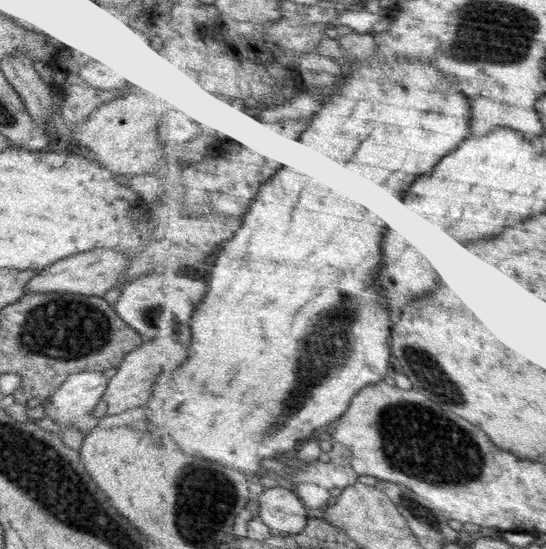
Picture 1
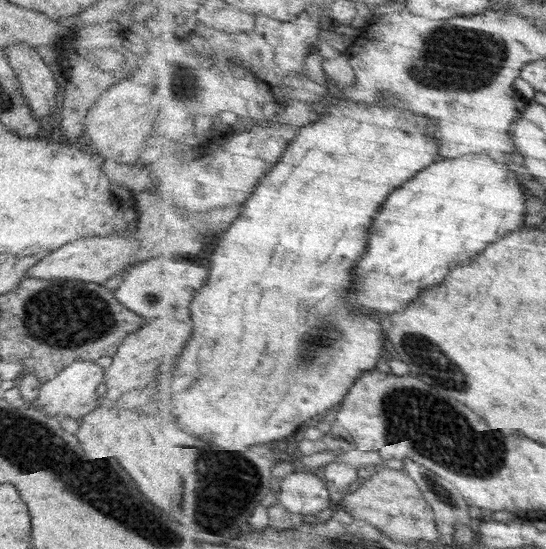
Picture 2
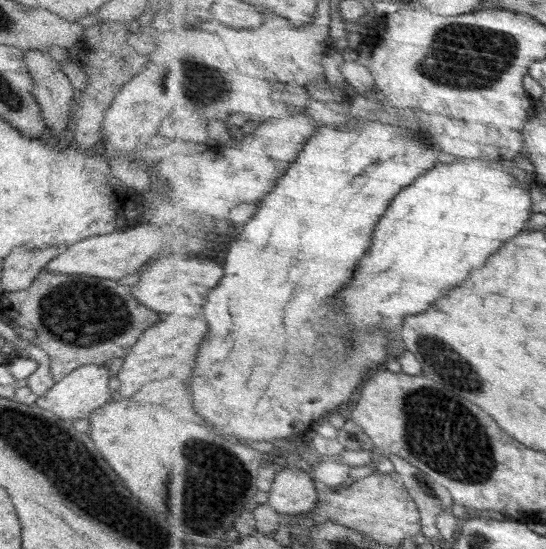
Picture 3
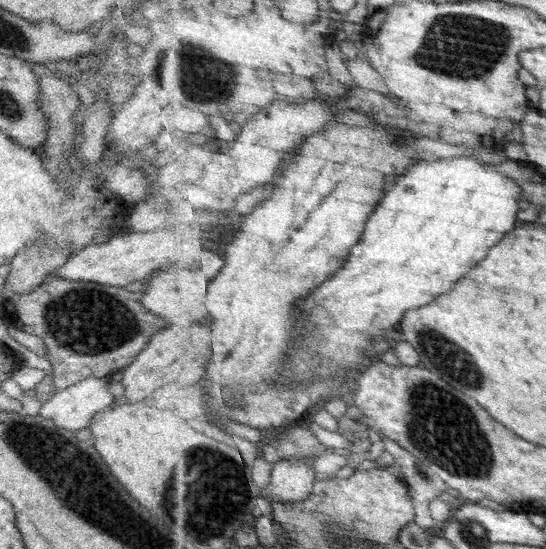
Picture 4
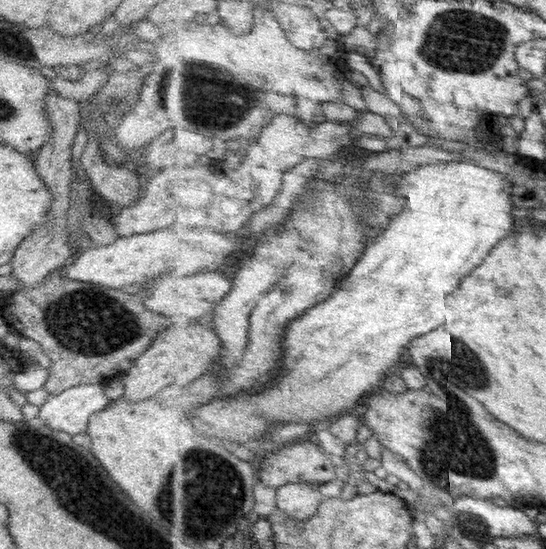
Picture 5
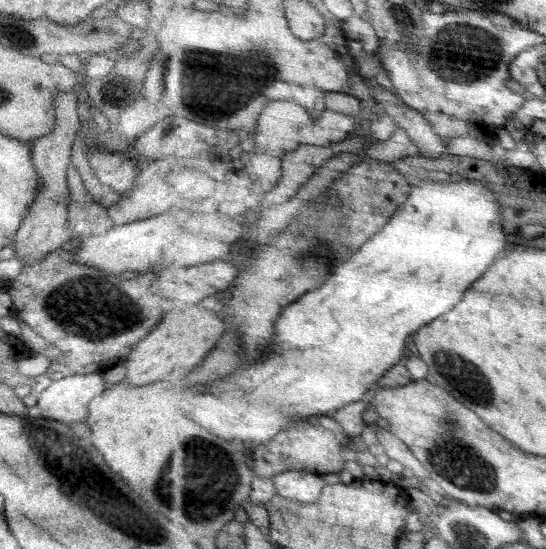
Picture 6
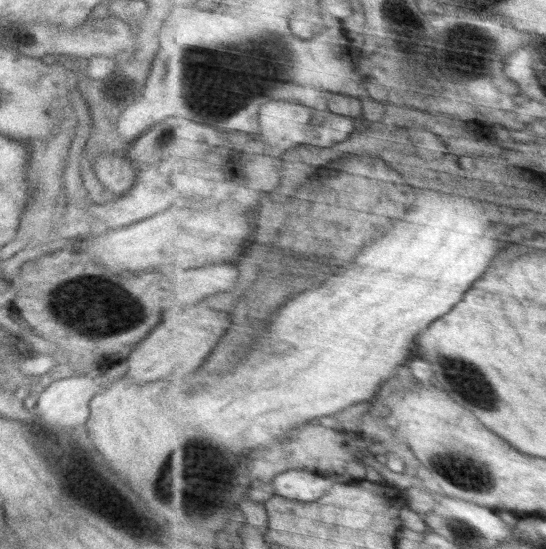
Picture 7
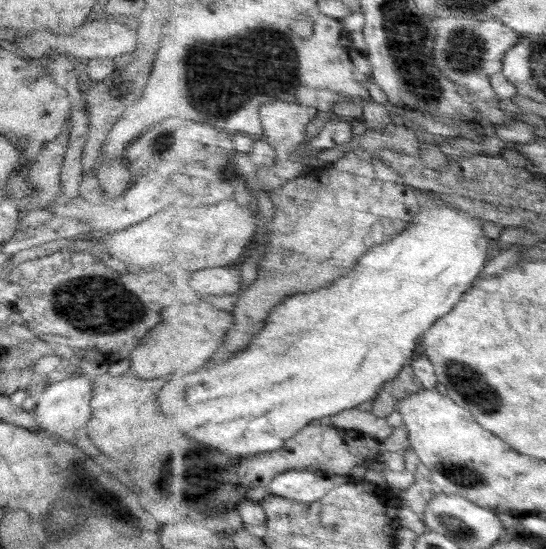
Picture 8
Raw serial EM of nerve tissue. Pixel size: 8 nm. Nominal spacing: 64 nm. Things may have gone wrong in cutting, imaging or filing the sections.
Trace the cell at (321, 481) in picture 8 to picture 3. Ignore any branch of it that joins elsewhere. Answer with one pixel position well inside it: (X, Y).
(294, 492)

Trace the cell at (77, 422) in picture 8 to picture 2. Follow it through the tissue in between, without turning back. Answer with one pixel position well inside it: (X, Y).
(73, 393)

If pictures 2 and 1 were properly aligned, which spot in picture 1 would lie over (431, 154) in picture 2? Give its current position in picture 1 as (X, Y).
(454, 136)

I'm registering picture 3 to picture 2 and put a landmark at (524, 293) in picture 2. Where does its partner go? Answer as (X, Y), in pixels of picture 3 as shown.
(536, 292)

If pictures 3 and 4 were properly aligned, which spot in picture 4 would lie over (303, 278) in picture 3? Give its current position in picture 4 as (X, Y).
(300, 269)

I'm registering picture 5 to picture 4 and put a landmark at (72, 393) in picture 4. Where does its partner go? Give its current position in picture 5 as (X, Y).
(70, 397)

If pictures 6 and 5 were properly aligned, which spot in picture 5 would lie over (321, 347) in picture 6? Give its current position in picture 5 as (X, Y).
(322, 360)

